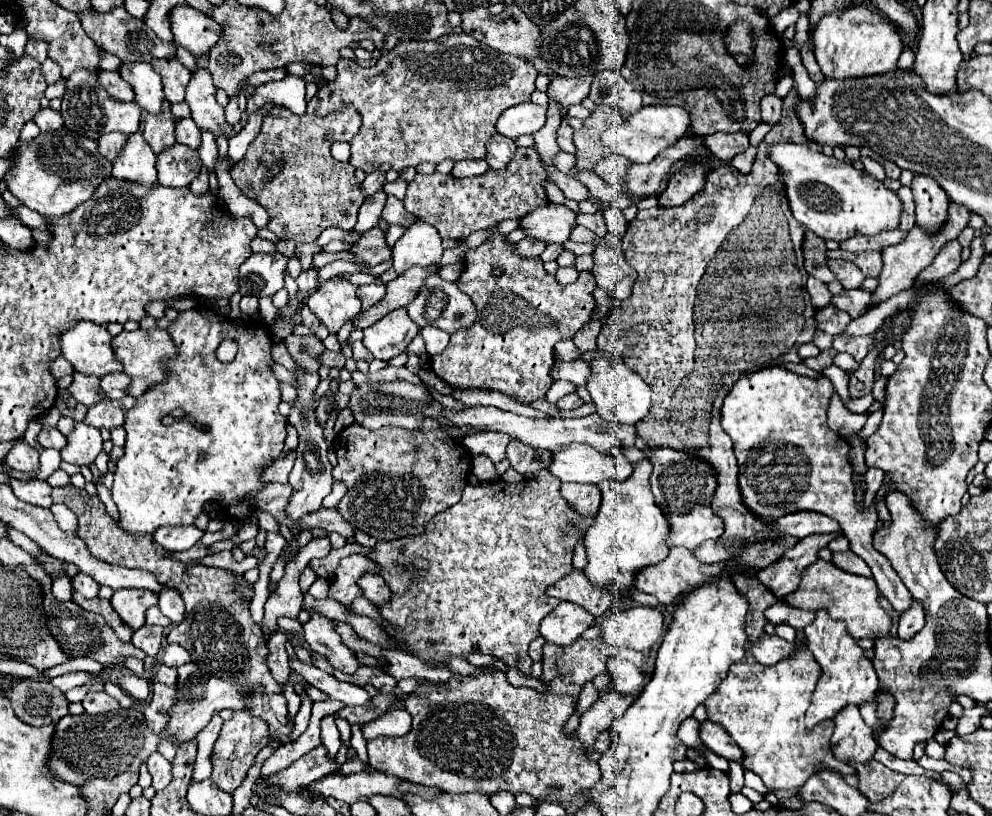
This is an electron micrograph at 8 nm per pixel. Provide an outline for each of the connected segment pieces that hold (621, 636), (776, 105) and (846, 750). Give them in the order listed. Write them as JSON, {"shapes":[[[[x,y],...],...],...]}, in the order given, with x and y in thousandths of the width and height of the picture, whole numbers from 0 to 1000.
{"shapes":[[[[636,744],[624,751],[616,751],[610,761],[604,763],[608,773],[608,783],[618,793],[634,793],[640,798],[654,798],[662,790],[662,786],[668,781],[668,751],[664,751],[658,744]]],[[[773,116],[767,121],[767,148],[781,153],[783,146],[787,146],[787,126],[789,121],[781,116]]],[[[852,869],[852,874],[844,874],[842,884],[842,898],[838,903],[838,920],[844,933],[856,935],[876,935],[882,925],[882,908],[880,908],[880,893],[872,888],[872,884],[866,876],[866,869]]]]}

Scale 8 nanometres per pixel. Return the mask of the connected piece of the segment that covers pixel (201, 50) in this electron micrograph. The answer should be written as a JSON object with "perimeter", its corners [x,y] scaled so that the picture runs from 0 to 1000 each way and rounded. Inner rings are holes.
{"perimeter":[[[176,6],[170,13],[172,38],[176,43],[176,53],[191,60],[195,67],[207,67],[223,45],[223,33],[213,26],[207,16],[191,9]]]}

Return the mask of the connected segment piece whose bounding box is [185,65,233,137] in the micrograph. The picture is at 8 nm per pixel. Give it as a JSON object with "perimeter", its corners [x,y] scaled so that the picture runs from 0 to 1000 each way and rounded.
{"perimeter":[[[199,80],[189,104],[189,114],[186,114],[186,124],[193,131],[193,146],[203,158],[211,158],[217,168],[223,163],[233,168],[235,156],[229,153],[225,131],[217,124],[217,112],[219,109],[213,99],[213,89],[207,82]]]}

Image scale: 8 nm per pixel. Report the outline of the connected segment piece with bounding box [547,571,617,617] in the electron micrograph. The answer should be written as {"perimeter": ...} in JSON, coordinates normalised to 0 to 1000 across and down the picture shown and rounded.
{"perimeter":[[[576,700],[574,705],[566,707],[559,717],[551,722],[551,729],[557,729],[566,737],[578,737],[590,744],[598,756],[608,754],[612,746],[618,744],[622,737],[622,729],[616,724],[610,724],[608,719],[600,719],[590,702]]]}

